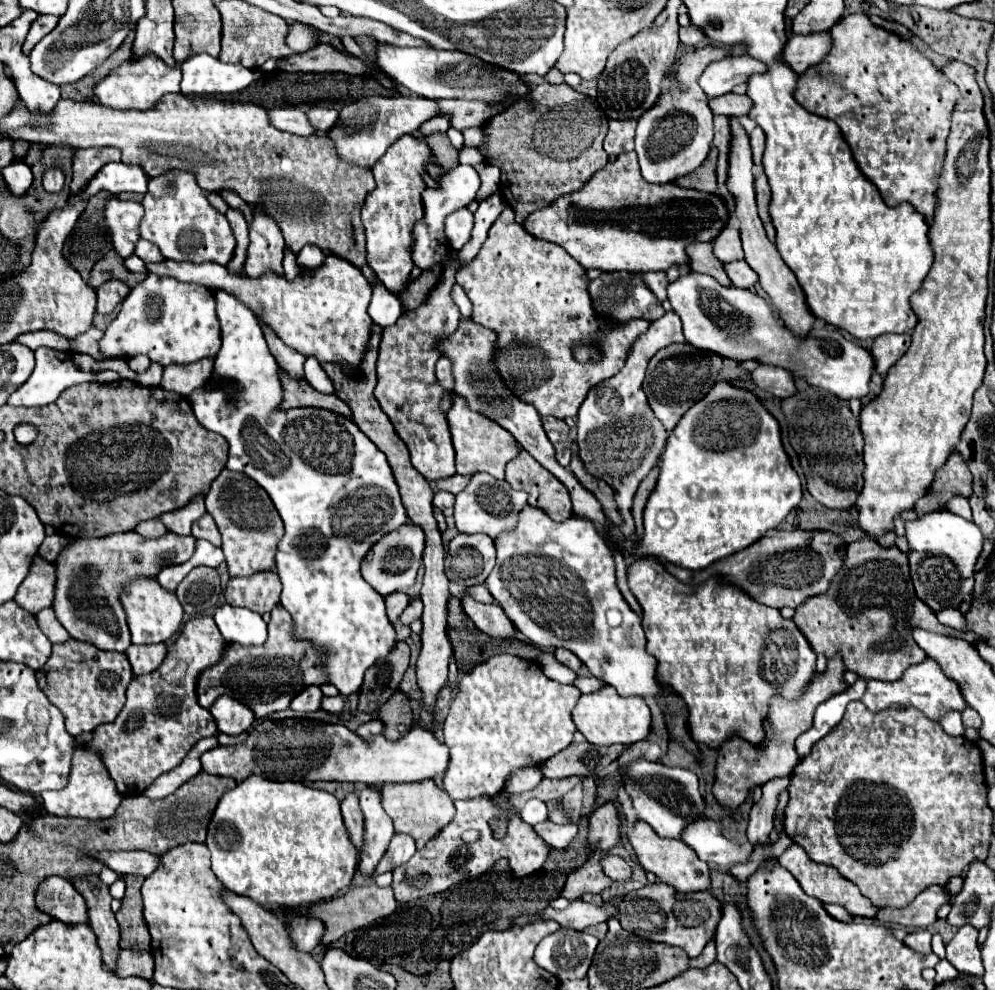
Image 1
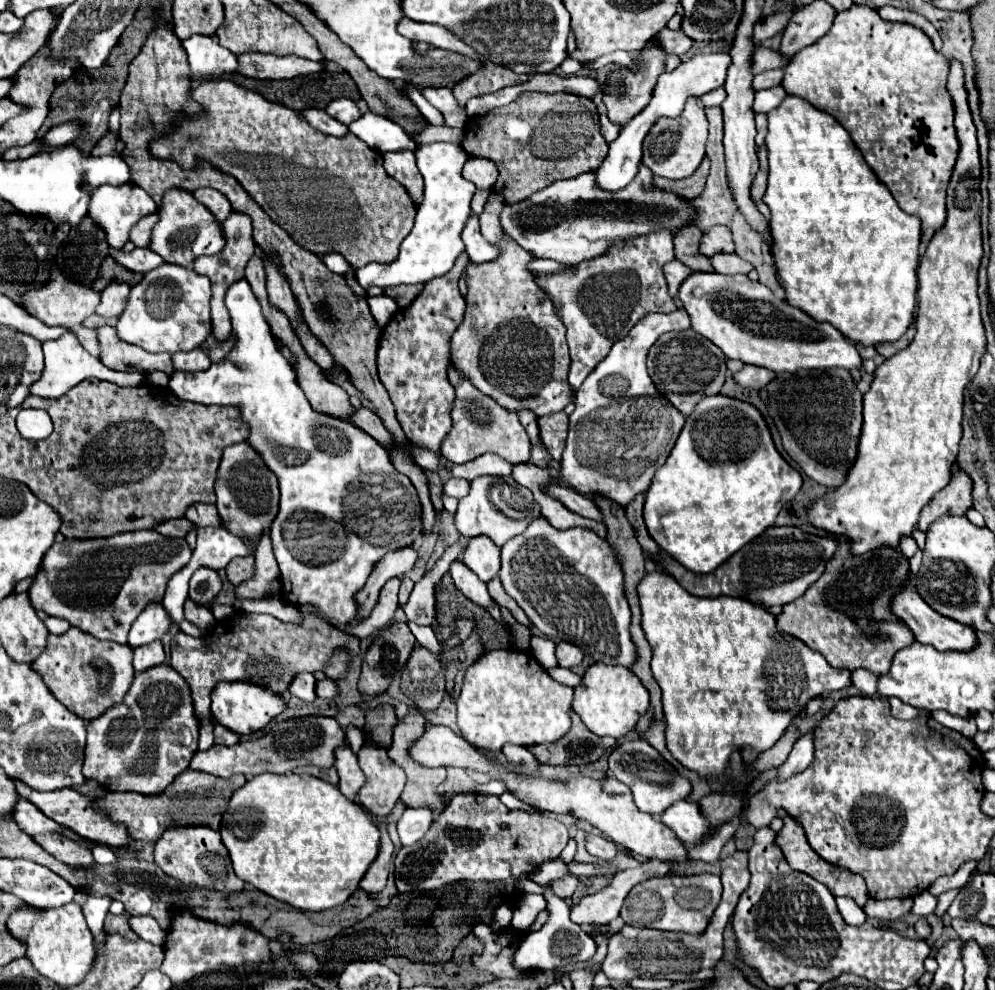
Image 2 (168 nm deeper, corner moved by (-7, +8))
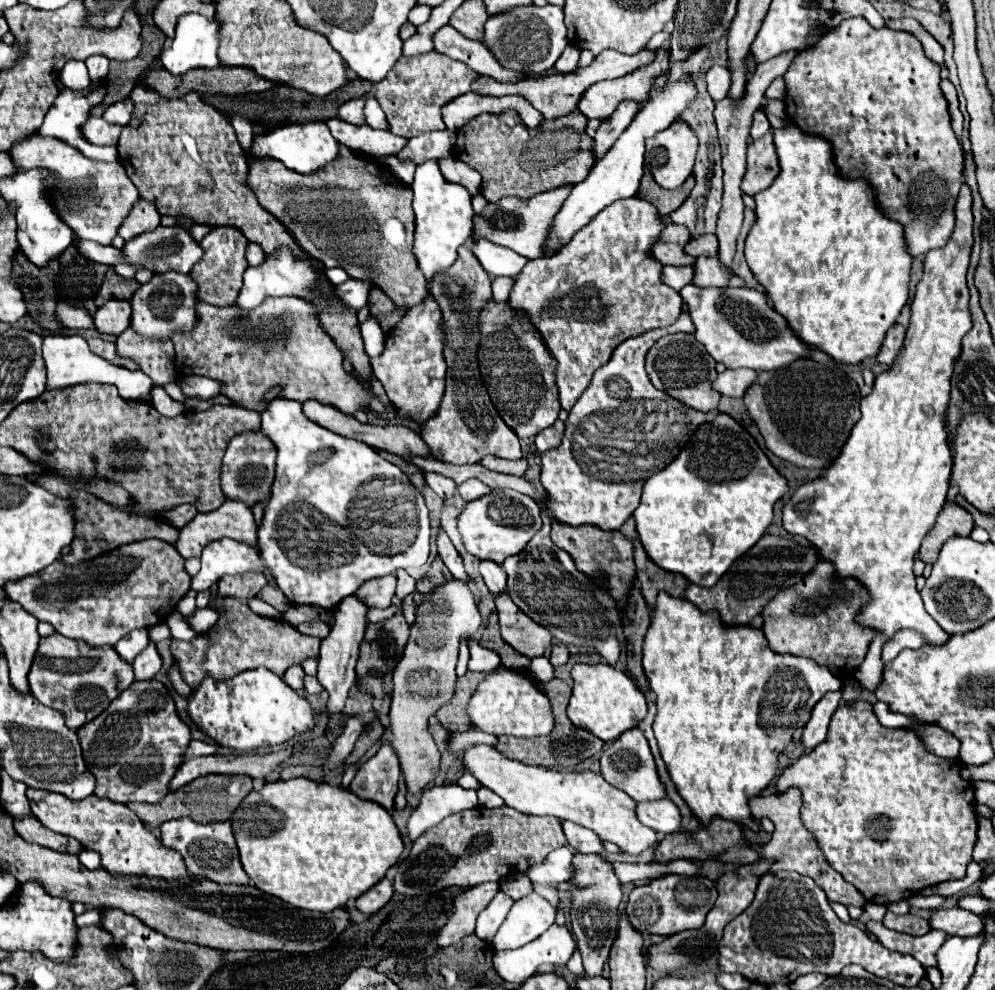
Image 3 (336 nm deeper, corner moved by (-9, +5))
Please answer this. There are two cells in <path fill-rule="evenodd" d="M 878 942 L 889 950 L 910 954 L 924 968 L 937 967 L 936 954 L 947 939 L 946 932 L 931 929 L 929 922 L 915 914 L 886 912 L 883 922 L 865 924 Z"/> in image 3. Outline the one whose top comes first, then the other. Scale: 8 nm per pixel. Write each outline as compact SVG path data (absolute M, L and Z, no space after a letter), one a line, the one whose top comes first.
M888 911L884 916L883 924L890 930L911 934L911 936L923 936L931 929L929 922L912 913L896 915Z
M870 921L865 924L878 942L889 950L910 954L922 963L924 968L937 967L936 954L947 939L946 932L930 929L923 936L898 933L884 926L883 922Z

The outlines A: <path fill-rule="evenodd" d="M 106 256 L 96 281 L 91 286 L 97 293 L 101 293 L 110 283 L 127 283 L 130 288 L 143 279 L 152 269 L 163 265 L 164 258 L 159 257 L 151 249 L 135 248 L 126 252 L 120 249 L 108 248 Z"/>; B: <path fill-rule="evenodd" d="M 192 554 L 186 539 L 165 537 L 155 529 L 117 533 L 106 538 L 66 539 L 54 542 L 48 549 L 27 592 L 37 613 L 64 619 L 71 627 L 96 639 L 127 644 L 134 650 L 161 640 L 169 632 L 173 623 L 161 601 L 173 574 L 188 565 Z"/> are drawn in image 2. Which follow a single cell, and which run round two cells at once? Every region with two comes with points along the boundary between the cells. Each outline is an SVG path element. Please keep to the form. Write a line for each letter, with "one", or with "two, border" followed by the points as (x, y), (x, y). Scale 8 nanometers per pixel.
A: two, border (109, 256), (129, 270), (142, 274)
B: two, border (160, 602), (153, 601), (148, 604), (133, 620), (127, 632), (127, 643)

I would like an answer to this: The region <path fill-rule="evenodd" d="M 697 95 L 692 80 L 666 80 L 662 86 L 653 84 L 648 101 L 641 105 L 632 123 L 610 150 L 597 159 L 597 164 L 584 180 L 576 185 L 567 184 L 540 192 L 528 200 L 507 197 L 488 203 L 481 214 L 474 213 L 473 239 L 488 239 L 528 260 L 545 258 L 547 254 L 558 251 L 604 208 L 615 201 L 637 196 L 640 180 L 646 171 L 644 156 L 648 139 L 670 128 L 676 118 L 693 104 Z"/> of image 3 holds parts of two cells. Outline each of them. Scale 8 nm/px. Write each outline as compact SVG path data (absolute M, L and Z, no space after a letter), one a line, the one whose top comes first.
M666 80L662 86L653 84L648 101L641 105L632 123L620 134L610 150L602 158L597 159L597 164L590 170L588 176L574 185L562 209L554 218L546 244L548 254L568 244L576 232L585 228L586 224L613 202L637 196L640 180L646 171L644 156L648 139L670 128L676 122L676 118L693 104L697 95L698 90L692 80Z
M567 184L535 194L528 200L507 197L498 200L498 202L488 203L481 214L474 213L473 239L479 237L488 239L494 244L514 250L528 260L545 258L548 254L546 250L547 239L552 230L554 218L562 209L572 189L574 189L574 185Z

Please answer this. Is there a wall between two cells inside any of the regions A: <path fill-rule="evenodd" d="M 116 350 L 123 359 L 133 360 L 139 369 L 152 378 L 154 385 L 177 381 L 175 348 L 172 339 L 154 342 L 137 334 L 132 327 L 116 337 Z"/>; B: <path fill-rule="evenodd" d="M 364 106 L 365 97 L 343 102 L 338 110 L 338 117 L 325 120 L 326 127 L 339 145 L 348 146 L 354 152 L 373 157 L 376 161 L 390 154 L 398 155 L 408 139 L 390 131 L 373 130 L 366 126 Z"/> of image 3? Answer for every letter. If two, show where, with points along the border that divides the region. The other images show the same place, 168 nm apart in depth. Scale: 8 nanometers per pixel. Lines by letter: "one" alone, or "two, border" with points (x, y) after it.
A: one
B: two, border (338, 118), (349, 123), (364, 125)

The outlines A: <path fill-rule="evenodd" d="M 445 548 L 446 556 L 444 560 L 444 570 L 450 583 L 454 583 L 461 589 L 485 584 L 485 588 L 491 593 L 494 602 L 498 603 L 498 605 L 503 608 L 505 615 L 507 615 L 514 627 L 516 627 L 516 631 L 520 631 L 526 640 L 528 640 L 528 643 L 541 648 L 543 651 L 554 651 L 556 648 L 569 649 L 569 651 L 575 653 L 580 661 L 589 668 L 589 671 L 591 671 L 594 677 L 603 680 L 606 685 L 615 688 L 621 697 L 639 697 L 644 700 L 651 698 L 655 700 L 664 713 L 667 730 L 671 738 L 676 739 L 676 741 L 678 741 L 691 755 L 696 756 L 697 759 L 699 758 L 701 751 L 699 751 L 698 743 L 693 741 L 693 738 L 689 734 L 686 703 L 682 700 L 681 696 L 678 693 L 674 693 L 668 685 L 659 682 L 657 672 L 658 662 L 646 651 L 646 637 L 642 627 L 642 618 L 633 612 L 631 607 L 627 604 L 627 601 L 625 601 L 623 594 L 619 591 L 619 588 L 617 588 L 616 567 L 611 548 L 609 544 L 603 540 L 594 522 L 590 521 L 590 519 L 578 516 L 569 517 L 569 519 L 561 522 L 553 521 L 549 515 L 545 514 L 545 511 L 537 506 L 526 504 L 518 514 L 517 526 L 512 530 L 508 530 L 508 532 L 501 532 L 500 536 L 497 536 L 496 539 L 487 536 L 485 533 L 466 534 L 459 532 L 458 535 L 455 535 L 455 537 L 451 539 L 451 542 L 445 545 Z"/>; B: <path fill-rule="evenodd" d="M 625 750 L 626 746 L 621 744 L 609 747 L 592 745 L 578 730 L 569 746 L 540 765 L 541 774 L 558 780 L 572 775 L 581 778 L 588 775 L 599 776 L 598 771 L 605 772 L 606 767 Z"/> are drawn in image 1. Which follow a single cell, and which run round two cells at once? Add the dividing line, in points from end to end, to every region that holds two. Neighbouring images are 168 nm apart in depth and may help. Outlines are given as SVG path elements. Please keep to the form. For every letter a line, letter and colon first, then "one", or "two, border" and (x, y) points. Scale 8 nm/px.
A: two, border (494, 539), (495, 564), (484, 580), (484, 583)
B: one

